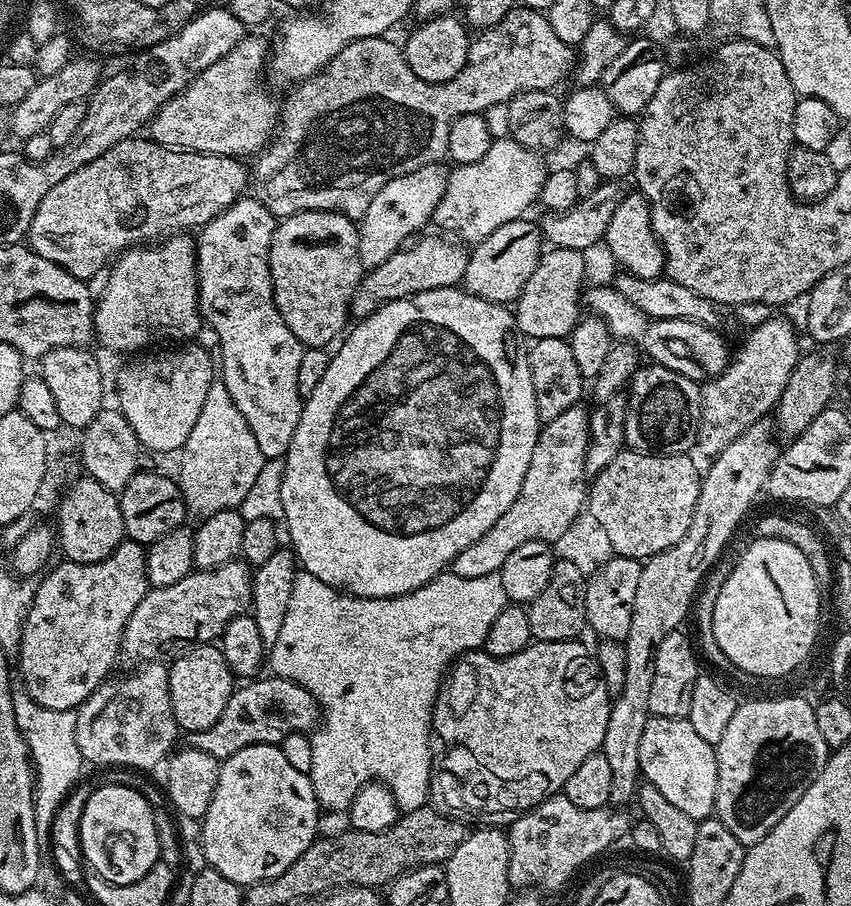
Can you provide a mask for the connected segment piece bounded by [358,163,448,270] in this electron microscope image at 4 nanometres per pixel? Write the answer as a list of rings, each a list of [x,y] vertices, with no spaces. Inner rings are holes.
[[[443,163],[427,164],[405,176],[390,178],[366,206],[366,214],[358,221],[360,229],[360,261],[369,270],[386,262],[391,255],[402,249],[402,238],[416,236],[424,223],[436,215],[438,202],[446,194],[448,172]]]

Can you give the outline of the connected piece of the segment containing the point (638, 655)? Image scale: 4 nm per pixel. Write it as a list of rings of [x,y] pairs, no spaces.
[[[767,419],[759,420],[750,430],[746,430],[722,454],[711,457],[712,464],[703,473],[700,481],[700,493],[698,494],[698,506],[694,510],[694,518],[690,518],[690,530],[674,546],[662,550],[658,554],[649,556],[643,561],[642,574],[638,578],[638,594],[634,594],[634,610],[630,614],[630,634],[623,640],[626,650],[626,682],[622,684],[622,690],[615,693],[612,700],[610,718],[606,722],[606,734],[602,738],[600,751],[606,758],[606,763],[610,766],[610,775],[614,779],[610,782],[610,801],[616,806],[628,806],[624,804],[633,803],[636,789],[642,783],[640,775],[640,763],[638,762],[638,745],[642,742],[642,730],[646,730],[646,722],[650,715],[650,686],[654,682],[654,654],[658,646],[662,646],[662,638],[666,634],[677,631],[684,619],[689,619],[694,608],[694,597],[701,589],[705,576],[712,569],[719,555],[722,554],[734,537],[737,535],[736,527],[740,524],[740,519],[752,508],[752,503],[759,498],[760,492],[765,491],[768,483],[768,475],[772,473],[772,467],[776,464],[776,459],[780,457],[781,447],[776,446],[772,441],[773,429],[768,429]]]

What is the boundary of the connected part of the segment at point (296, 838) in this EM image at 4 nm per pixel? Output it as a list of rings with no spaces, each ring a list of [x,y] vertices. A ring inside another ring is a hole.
[[[275,744],[246,746],[246,750],[238,750],[238,754],[221,763],[214,798],[210,798],[210,806],[202,818],[207,867],[226,874],[230,882],[241,886],[278,878],[317,839],[320,815],[322,809],[307,772],[294,770],[286,754]]]

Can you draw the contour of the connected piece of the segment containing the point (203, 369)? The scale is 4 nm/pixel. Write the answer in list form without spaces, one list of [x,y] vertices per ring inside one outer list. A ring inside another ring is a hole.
[[[196,342],[177,348],[180,348],[177,352],[168,352],[165,356],[136,360],[116,376],[120,412],[126,422],[130,422],[130,430],[134,430],[141,449],[152,454],[181,451],[202,412],[202,406],[206,405],[206,394],[214,377],[207,349]]]

